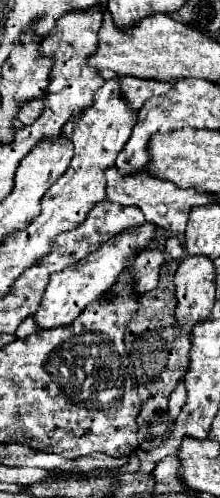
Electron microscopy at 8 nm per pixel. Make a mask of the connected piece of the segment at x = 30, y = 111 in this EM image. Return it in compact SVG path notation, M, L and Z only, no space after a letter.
M43 99L27 101L27 103L21 107L17 119L19 119L21 123L25 123L25 125L31 125L31 123L35 123L35 119L39 119L39 115L43 113L43 107L45 107Z

